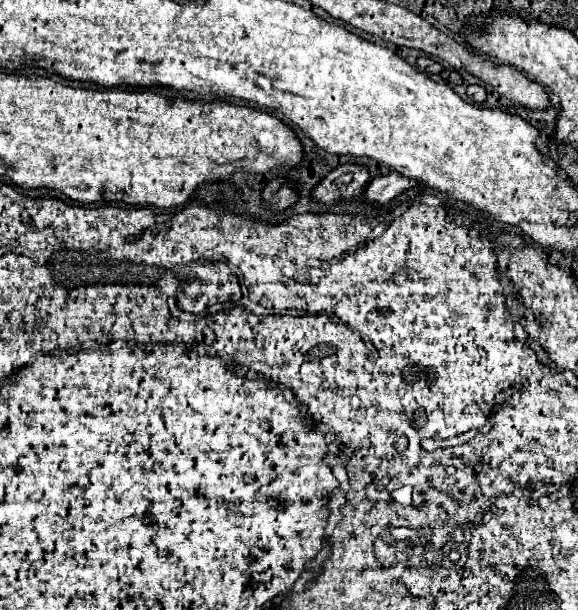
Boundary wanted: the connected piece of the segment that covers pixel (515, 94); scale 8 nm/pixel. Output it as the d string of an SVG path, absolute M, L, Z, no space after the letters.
M499 66L499 94L531 110L545 110L549 106L547 92L523 72L509 66Z

